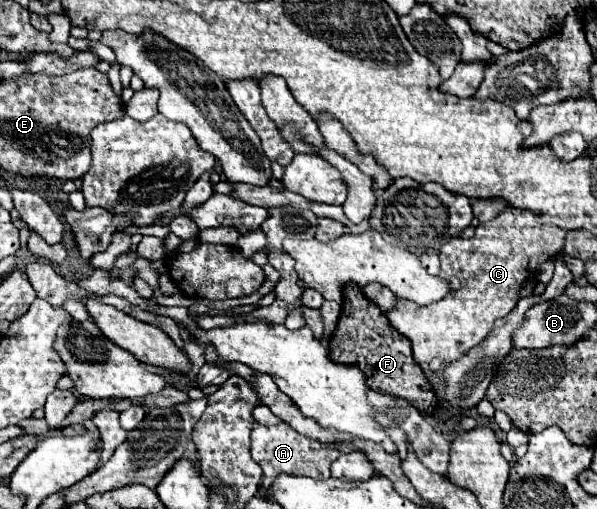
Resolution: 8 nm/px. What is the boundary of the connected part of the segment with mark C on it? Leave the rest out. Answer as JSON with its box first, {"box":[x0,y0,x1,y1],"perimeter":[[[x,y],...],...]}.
{"box":[385,208,567,364],"perimeter":[[[505,208],[505,210],[503,210],[499,216],[495,216],[491,222],[481,222],[481,224],[477,226],[473,238],[469,238],[469,240],[465,240],[465,238],[451,238],[451,240],[441,248],[441,252],[439,252],[439,258],[441,258],[441,272],[439,272],[439,276],[441,276],[443,280],[449,282],[449,286],[451,286],[451,294],[447,294],[443,300],[433,302],[433,304],[427,304],[427,306],[419,306],[419,304],[411,302],[411,300],[399,300],[399,302],[395,304],[395,308],[391,308],[389,312],[385,312],[385,316],[389,318],[391,326],[393,326],[397,332],[401,332],[405,338],[409,338],[409,342],[411,342],[411,346],[413,346],[413,358],[415,358],[417,364],[421,364],[421,362],[431,362],[433,358],[441,358],[443,362],[459,360],[469,348],[477,346],[477,344],[479,344],[479,342],[491,332],[493,322],[495,322],[497,318],[507,316],[507,314],[515,308],[515,304],[517,304],[517,300],[519,300],[519,290],[521,290],[523,282],[535,274],[535,270],[537,270],[537,266],[539,266],[541,262],[545,262],[545,260],[553,260],[553,258],[563,250],[565,236],[567,236],[567,230],[563,230],[563,228],[559,228],[559,226],[553,226],[553,224],[539,224],[539,222],[537,222],[537,216],[535,216],[531,210]]]}

